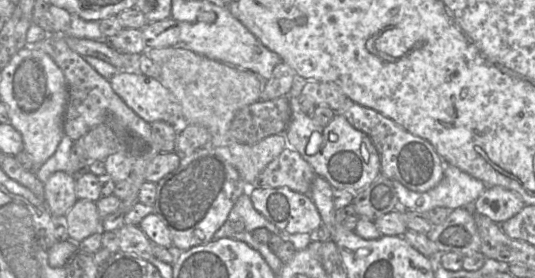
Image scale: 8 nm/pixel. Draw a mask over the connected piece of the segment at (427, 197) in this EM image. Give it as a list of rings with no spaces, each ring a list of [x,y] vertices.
[[[445,164],[444,176],[437,186],[429,191],[415,192],[394,180],[401,208],[414,212],[429,212],[436,207],[454,210],[459,207],[472,207],[474,201],[486,189],[486,185],[461,171]]]

